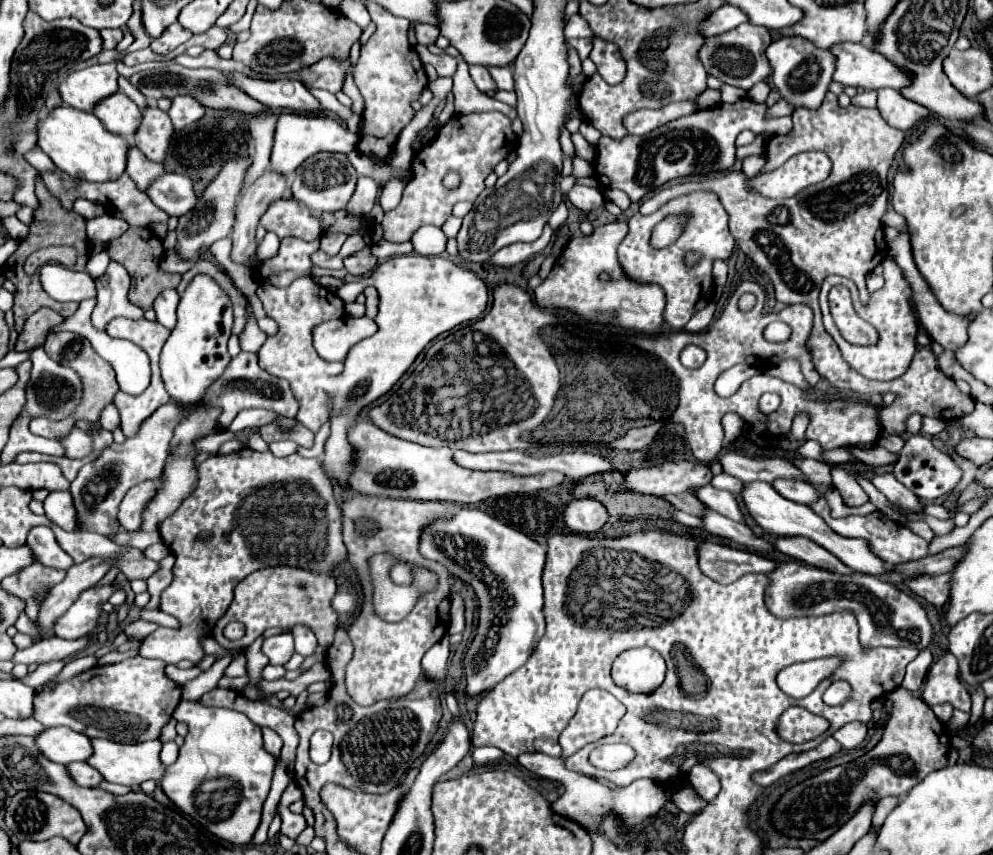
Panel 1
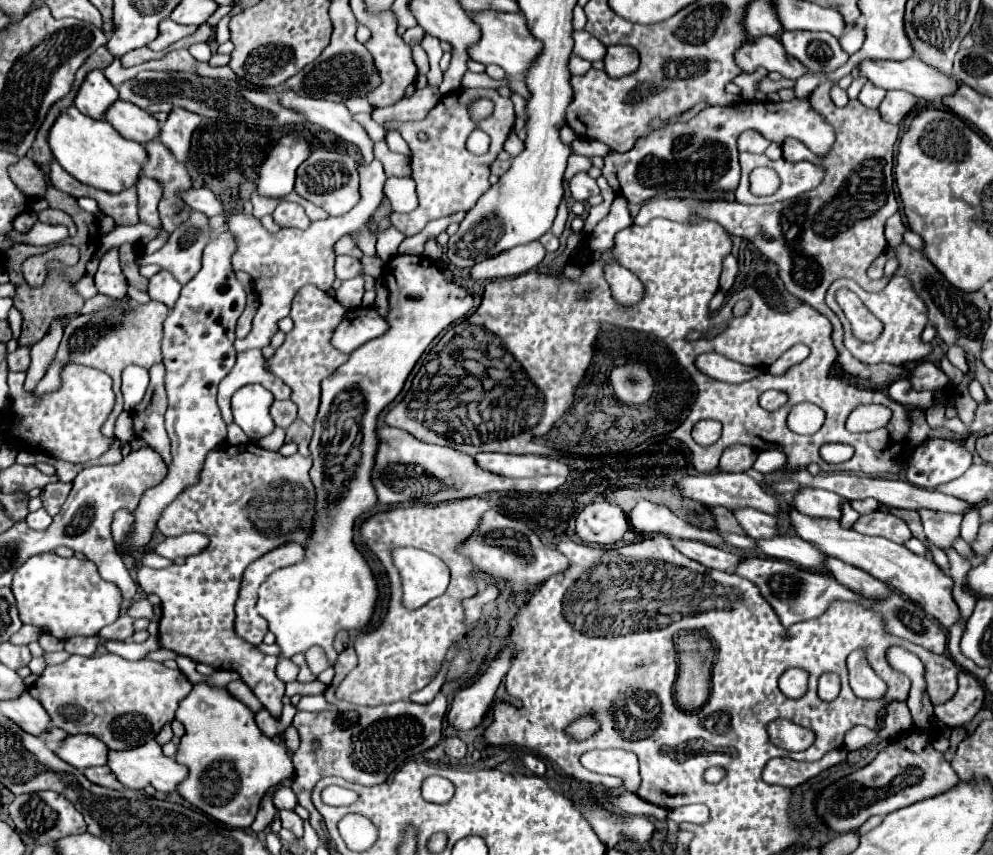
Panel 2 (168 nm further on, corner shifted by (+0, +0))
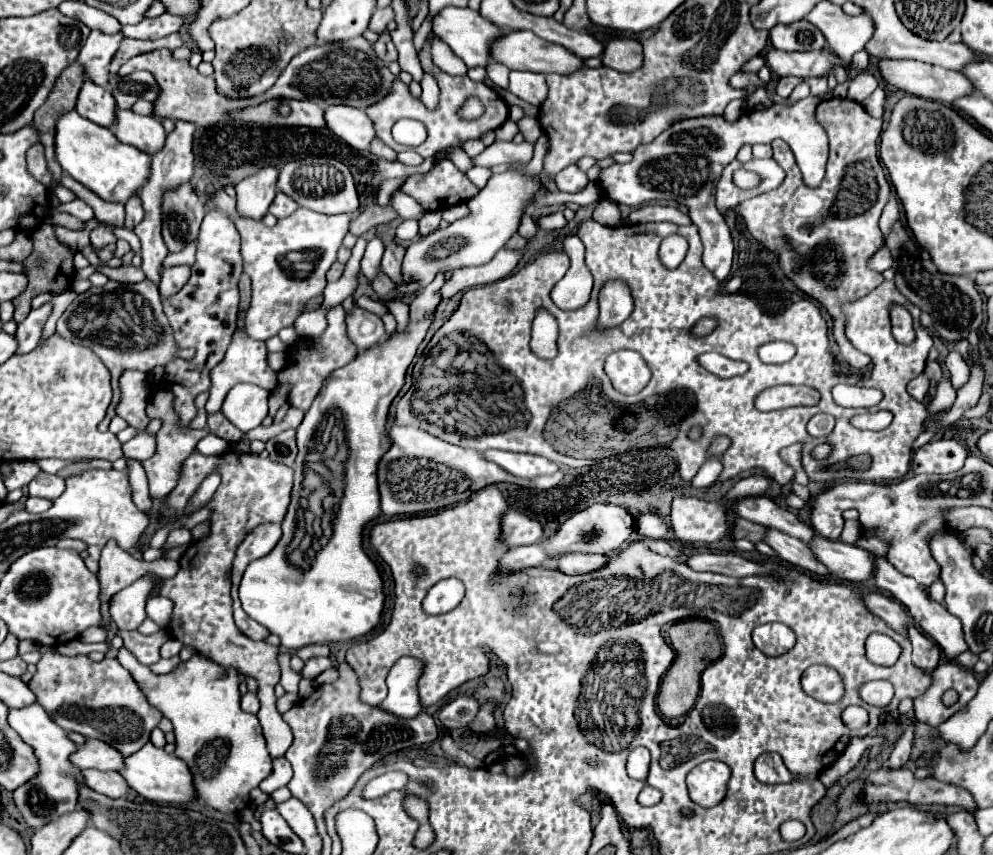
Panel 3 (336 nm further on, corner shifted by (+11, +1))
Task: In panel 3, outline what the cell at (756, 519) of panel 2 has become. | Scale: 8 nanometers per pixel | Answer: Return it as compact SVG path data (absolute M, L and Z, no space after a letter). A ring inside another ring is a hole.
M766 528L764 532L764 542L774 548L774 552L778 554L780 560L800 568L800 570L806 570L806 572L814 572L814 574L828 574L828 570L812 556L812 552L808 550L808 546L794 538L794 536L788 536L784 532L778 532L776 528Z

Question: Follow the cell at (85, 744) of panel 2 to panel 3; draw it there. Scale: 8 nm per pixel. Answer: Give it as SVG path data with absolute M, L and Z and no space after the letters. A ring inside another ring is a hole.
M86 740L84 746L80 746L76 752L70 754L70 762L84 770L84 768L96 768L96 770L120 770L122 768L122 754L102 742L102 740Z

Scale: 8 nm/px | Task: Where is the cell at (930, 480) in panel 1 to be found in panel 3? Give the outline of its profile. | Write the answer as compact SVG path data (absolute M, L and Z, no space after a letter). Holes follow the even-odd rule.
M932 440L912 454L910 470L914 474L948 474L964 466L968 452L956 440Z

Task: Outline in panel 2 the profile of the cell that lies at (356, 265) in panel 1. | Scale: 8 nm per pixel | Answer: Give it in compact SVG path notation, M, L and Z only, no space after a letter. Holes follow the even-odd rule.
M339 255L335 261L335 271L337 271L337 279L347 281L347 279L359 275L363 271L363 267L361 267L359 259L349 257L349 255Z

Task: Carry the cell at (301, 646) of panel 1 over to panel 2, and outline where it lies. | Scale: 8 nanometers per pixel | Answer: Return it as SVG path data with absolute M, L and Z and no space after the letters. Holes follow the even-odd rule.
M313 647L313 649L309 649L305 655L307 655L309 669L311 669L315 675L319 675L319 673L325 671L327 667L331 667L331 661L327 659L327 655L325 655L325 651L323 651L321 647Z

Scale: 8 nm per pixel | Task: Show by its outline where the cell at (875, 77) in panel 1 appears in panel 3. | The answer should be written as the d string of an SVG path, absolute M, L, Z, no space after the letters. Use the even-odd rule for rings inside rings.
M880 60L878 70L886 84L890 84L898 90L904 90L908 94L944 102L944 104L952 104L956 98L962 98L962 96L968 96L974 92L972 84L966 80L966 76L962 72L946 70L942 66L932 66L932 64L918 62L918 60Z

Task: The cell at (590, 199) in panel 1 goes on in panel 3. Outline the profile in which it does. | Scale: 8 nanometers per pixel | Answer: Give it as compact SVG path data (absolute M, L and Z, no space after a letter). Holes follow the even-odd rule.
M568 166L568 168L564 168L562 172L558 172L558 174L554 176L554 180L556 180L558 190L562 190L562 192L580 192L580 190L584 190L586 184L588 184L586 174L584 174L578 166Z

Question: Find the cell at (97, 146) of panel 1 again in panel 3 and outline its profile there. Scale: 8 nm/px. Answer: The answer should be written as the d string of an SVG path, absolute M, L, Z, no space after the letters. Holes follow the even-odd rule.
M74 110L58 118L54 146L62 170L108 202L126 202L140 190L150 174L150 154L118 142L110 128L98 126Z

